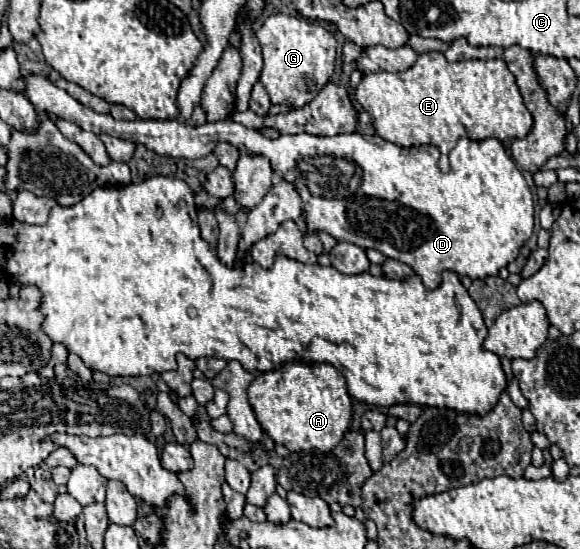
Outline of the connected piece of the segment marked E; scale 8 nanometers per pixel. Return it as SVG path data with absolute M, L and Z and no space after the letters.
M425 52L405 72L365 74L355 94L359 104L375 118L375 130L381 138L397 146L433 144L439 148L443 160L453 150L459 138L469 138L469 140L497 138L503 146L511 146L513 140L525 138L533 128L533 118L523 104L523 96L519 92L515 76L509 72L503 60L447 62L447 58L441 52Z

